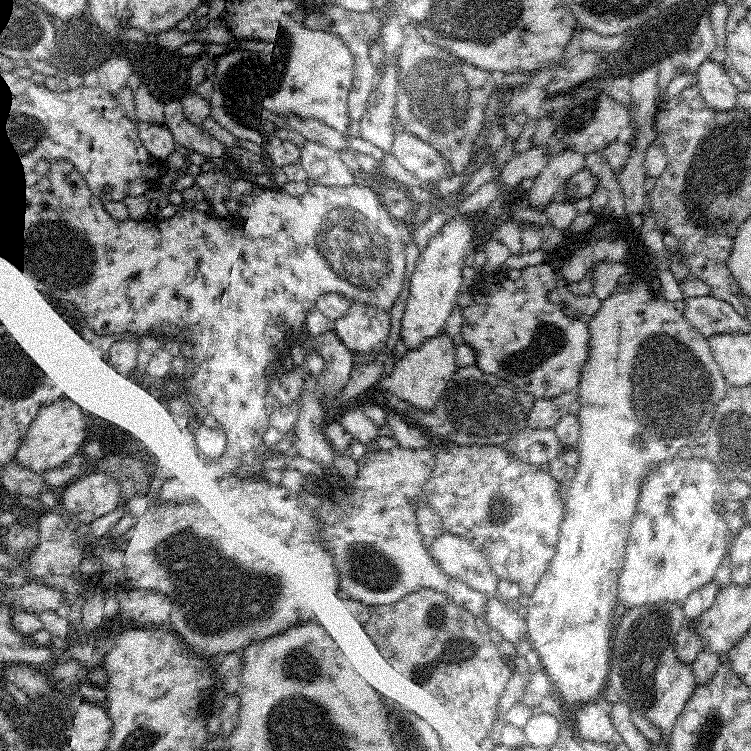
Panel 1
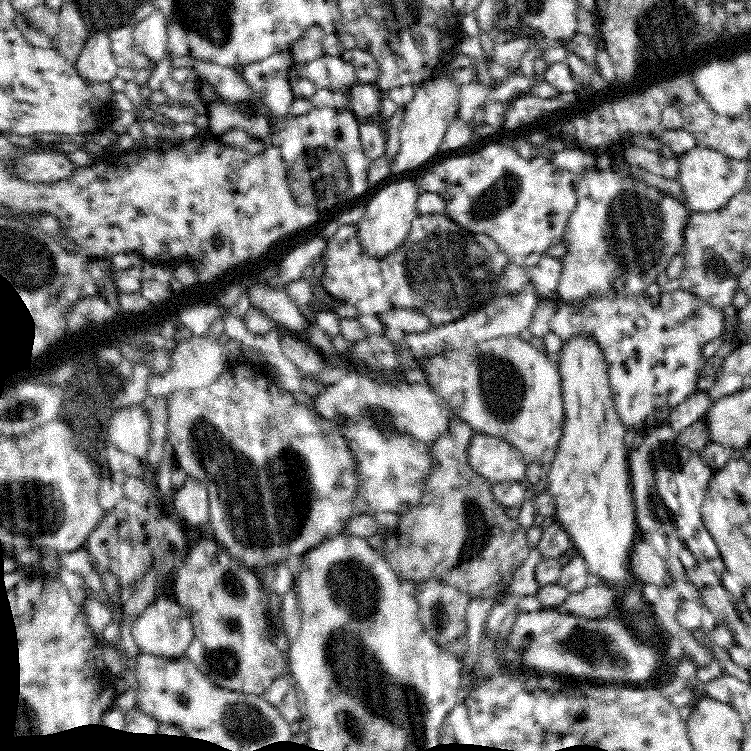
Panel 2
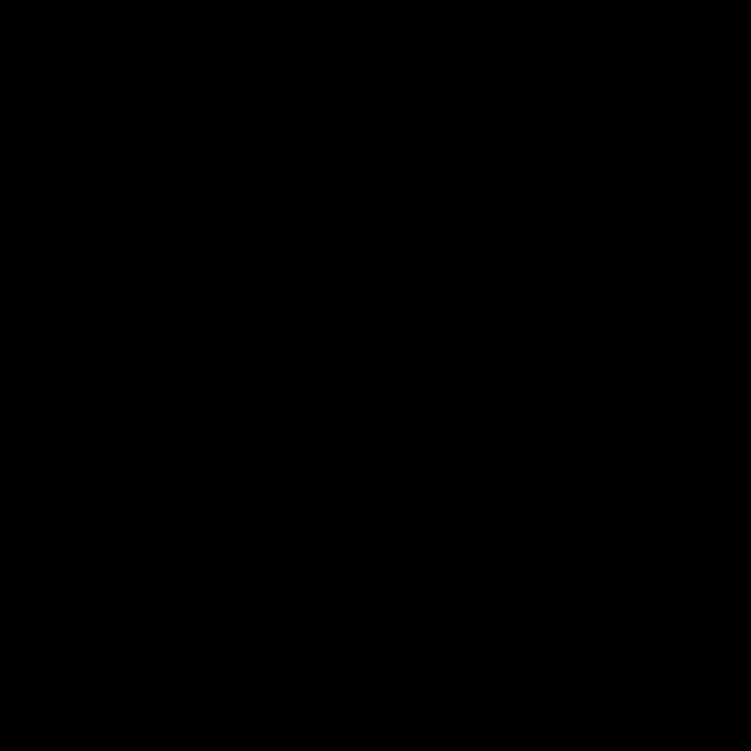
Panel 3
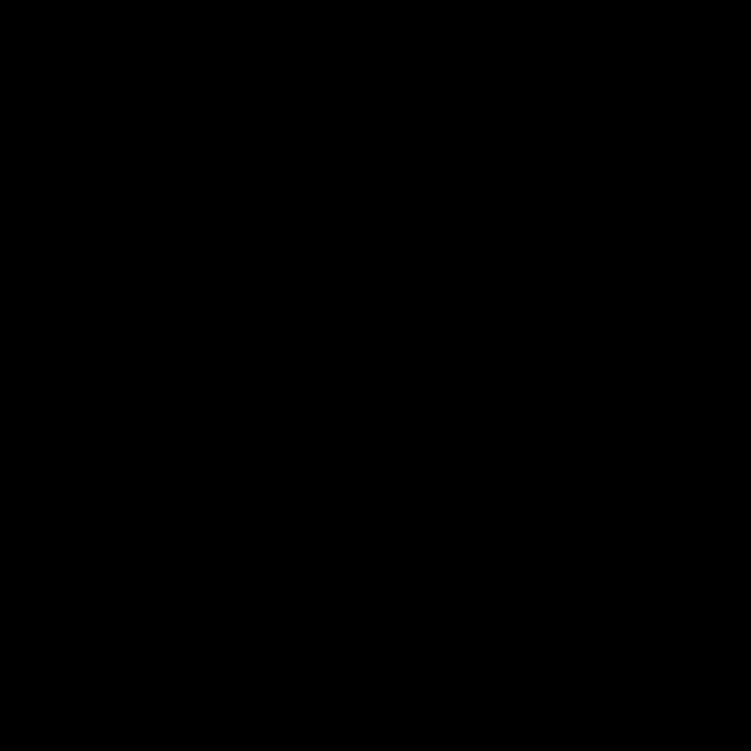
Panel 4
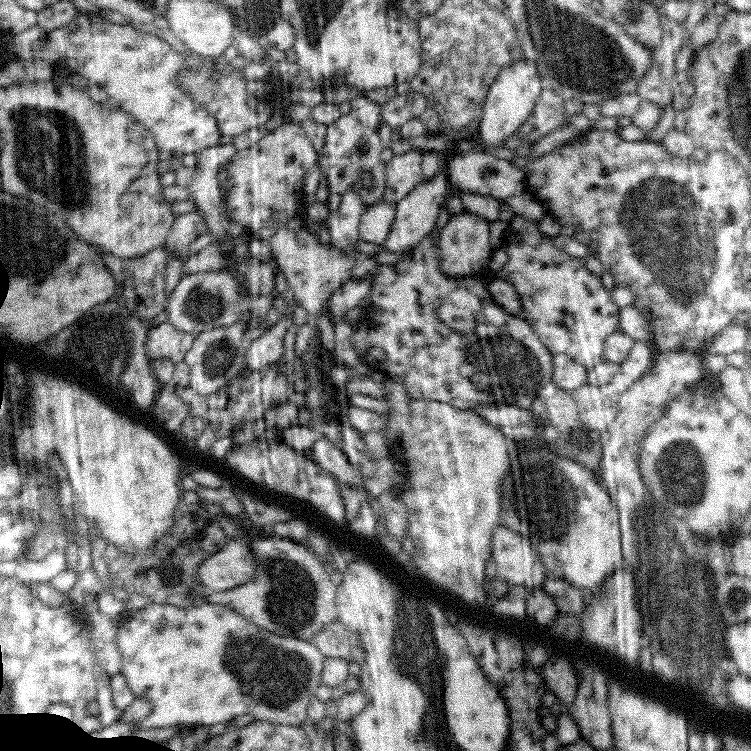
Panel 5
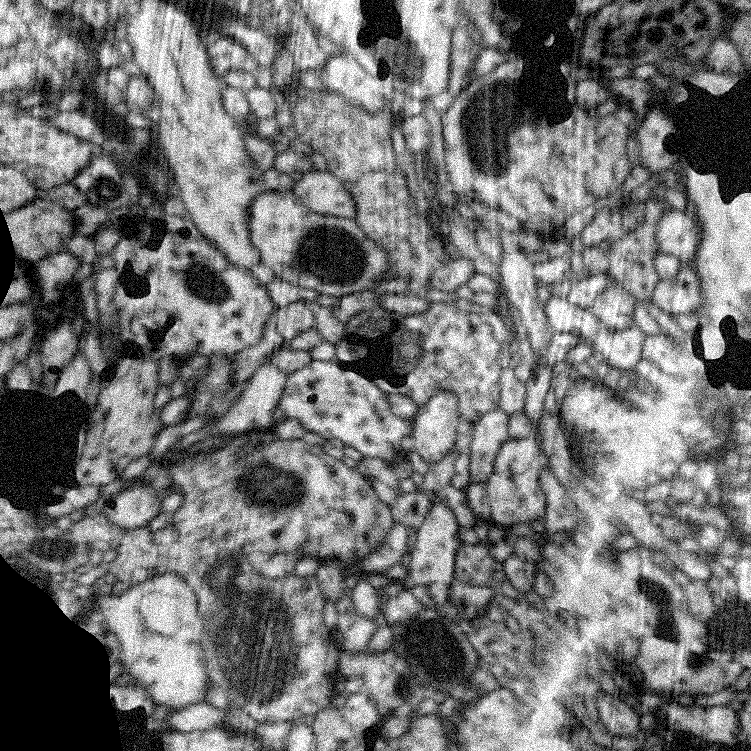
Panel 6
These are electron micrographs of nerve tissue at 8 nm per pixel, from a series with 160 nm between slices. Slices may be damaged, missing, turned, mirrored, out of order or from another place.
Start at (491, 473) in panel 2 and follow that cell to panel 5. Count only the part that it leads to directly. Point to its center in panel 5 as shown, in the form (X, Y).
(518, 563)

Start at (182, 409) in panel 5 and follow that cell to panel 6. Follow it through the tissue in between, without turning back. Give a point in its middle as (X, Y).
(682, 233)

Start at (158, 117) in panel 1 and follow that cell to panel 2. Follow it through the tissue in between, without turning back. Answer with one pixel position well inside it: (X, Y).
(74, 34)

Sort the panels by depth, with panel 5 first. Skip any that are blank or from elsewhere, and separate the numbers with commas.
5, 6, 2, 1

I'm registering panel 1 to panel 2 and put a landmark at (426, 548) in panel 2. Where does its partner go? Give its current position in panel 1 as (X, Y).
(405, 638)

